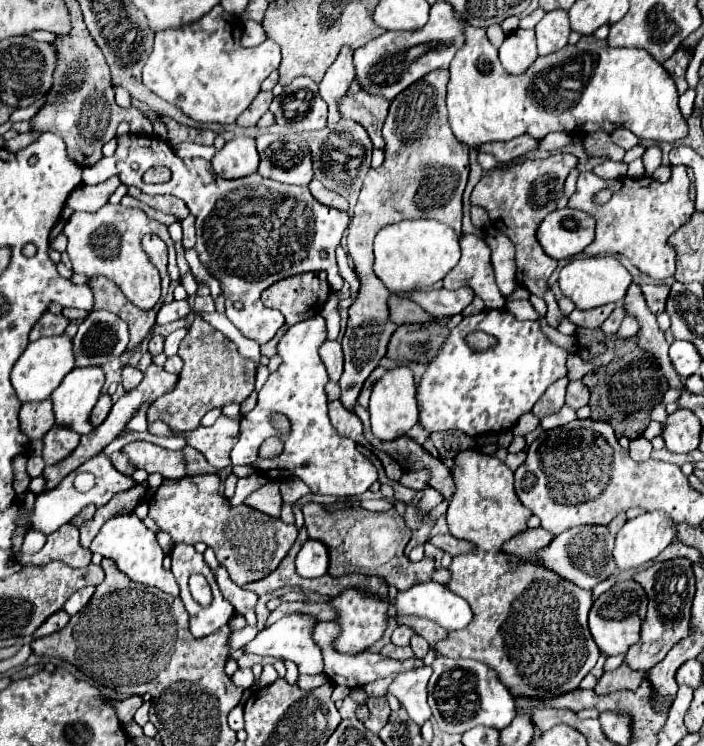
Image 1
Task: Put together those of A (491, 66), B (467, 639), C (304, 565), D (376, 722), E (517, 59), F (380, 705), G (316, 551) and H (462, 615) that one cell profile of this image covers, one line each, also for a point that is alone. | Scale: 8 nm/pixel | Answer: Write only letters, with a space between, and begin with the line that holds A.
A
B
C G
D F
E
H

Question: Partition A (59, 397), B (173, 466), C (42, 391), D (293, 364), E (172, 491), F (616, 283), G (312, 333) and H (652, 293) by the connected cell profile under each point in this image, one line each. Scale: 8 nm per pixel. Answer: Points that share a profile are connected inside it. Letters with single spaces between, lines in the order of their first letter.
A
B
C
D G
E
F
H

